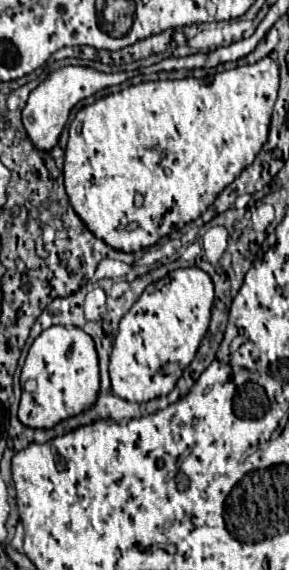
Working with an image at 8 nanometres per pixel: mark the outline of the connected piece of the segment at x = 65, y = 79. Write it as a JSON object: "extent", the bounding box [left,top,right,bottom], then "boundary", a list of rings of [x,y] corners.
{"extent":[23,66,125,152],"boundary":[[[65,66],[65,68],[59,68],[53,74],[49,74],[49,78],[45,82],[41,82],[29,94],[27,106],[23,108],[23,126],[25,126],[27,136],[33,142],[33,146],[37,150],[45,150],[45,152],[51,150],[57,144],[63,126],[67,124],[71,108],[79,100],[85,100],[85,98],[93,96],[95,92],[109,88],[109,86],[115,86],[115,84],[121,84],[121,82],[125,82],[125,72],[103,74],[93,68],[85,68],[85,66]]]}

